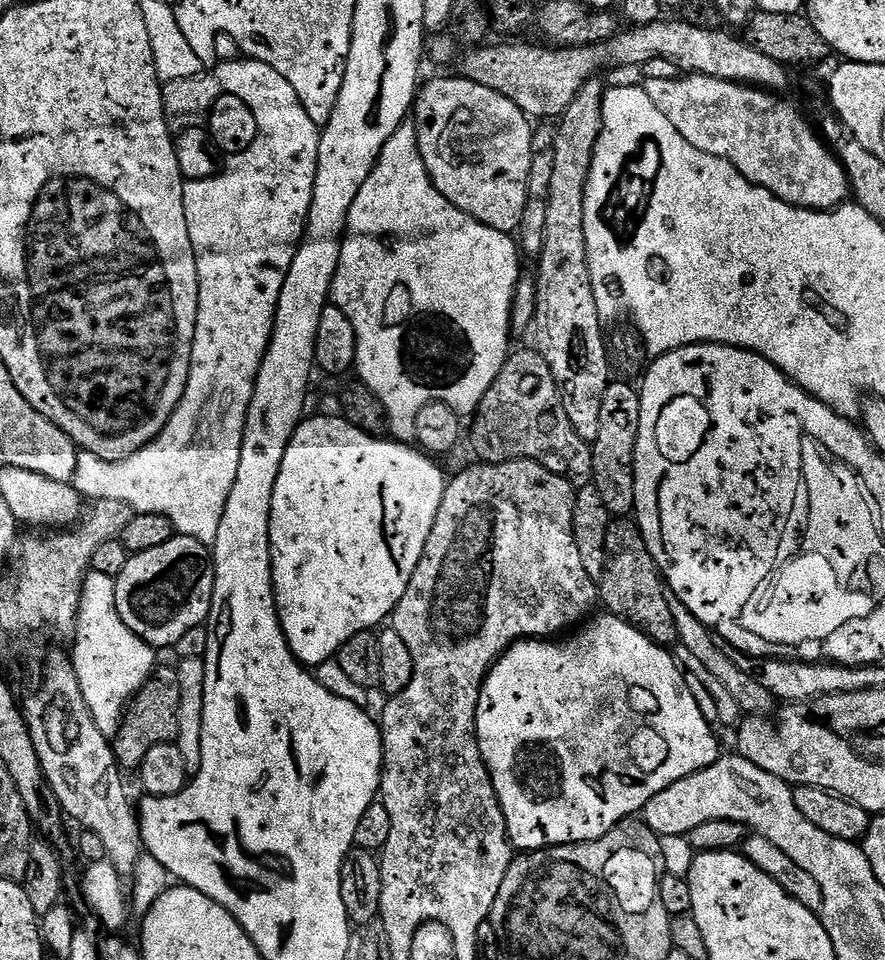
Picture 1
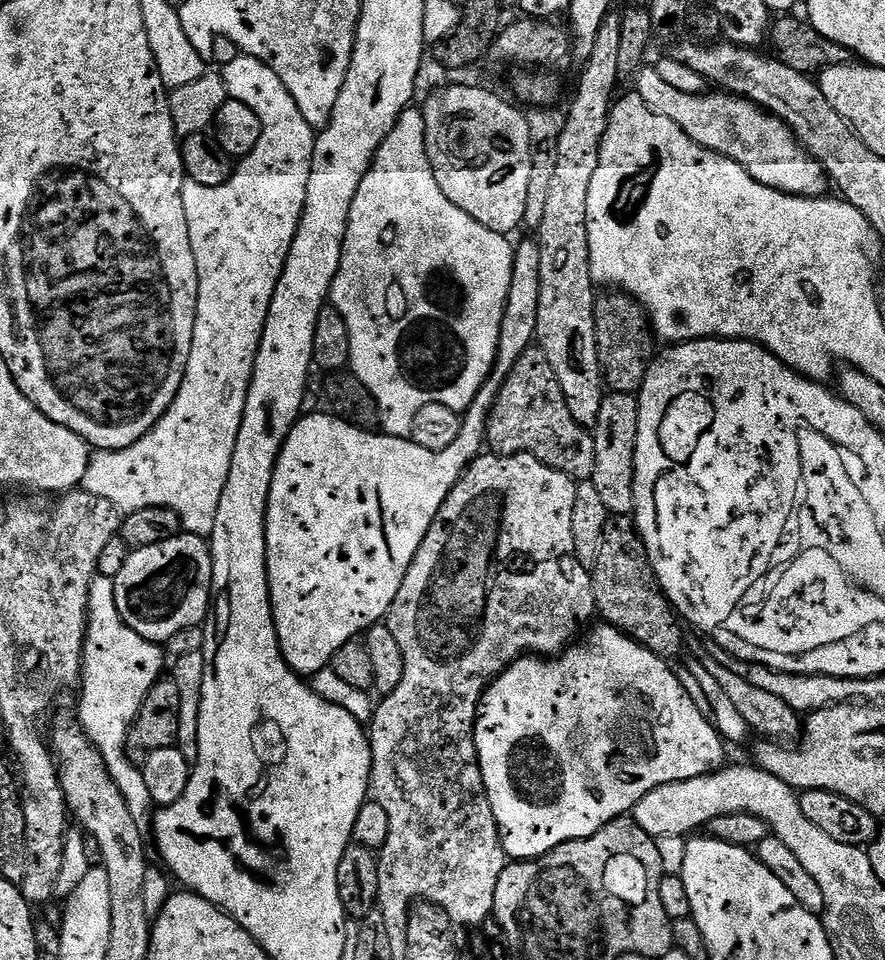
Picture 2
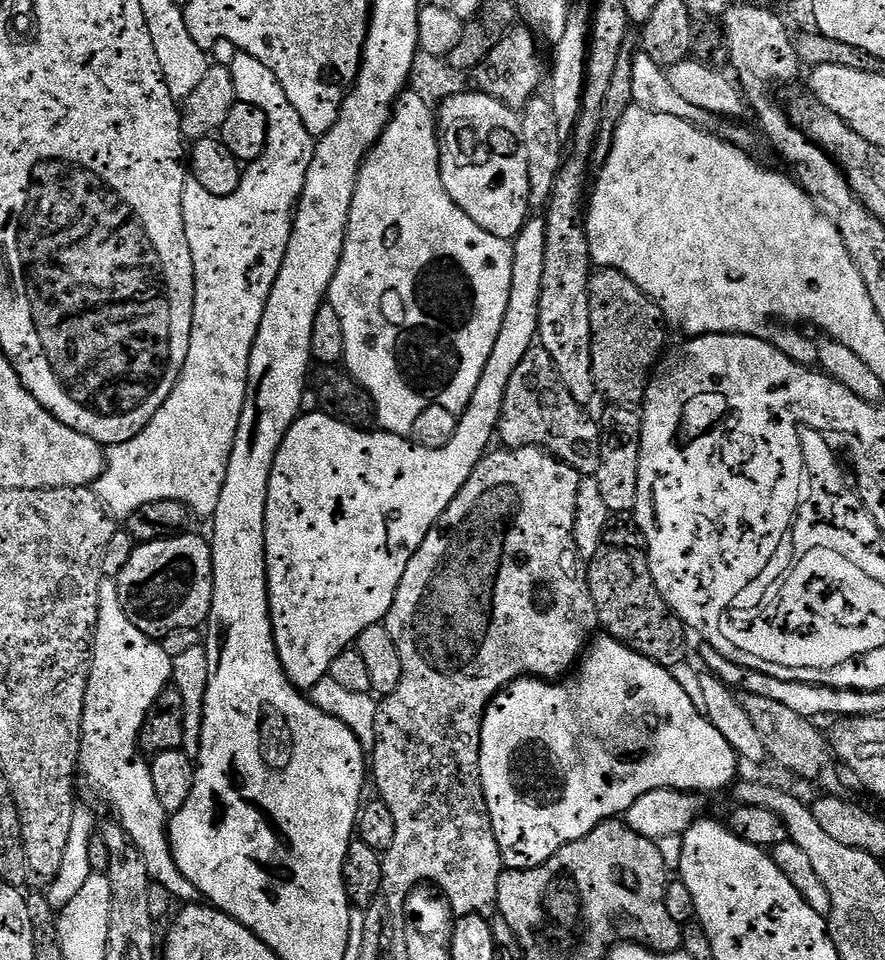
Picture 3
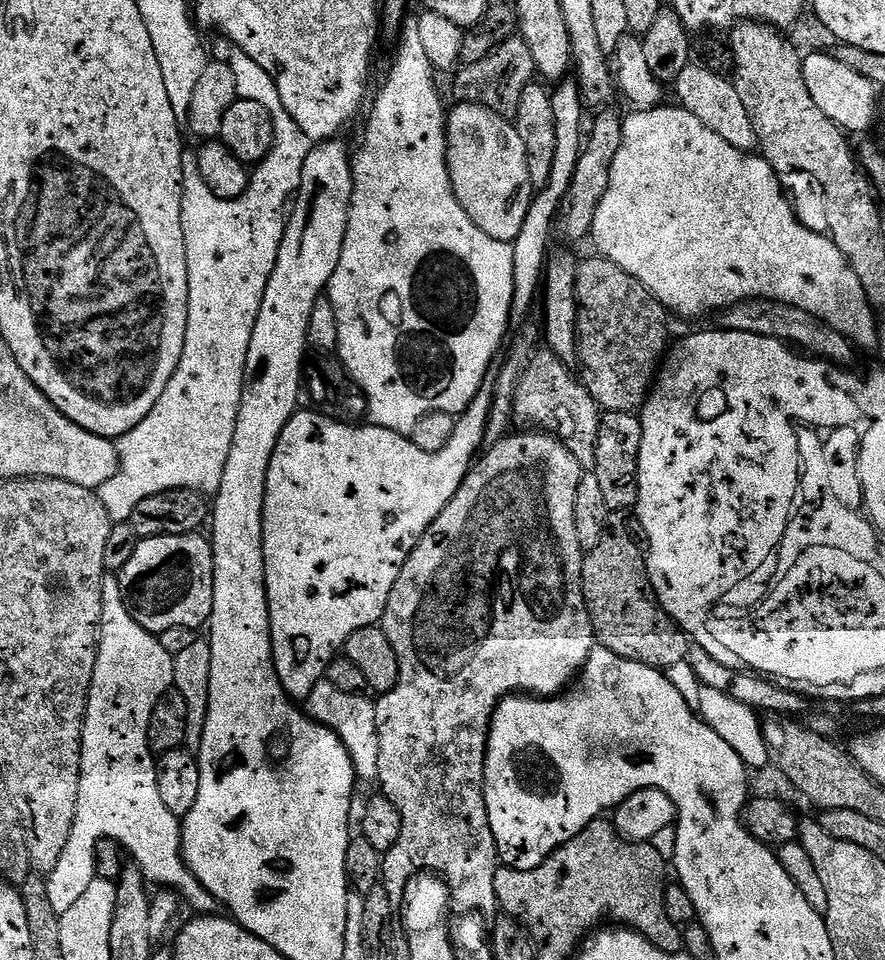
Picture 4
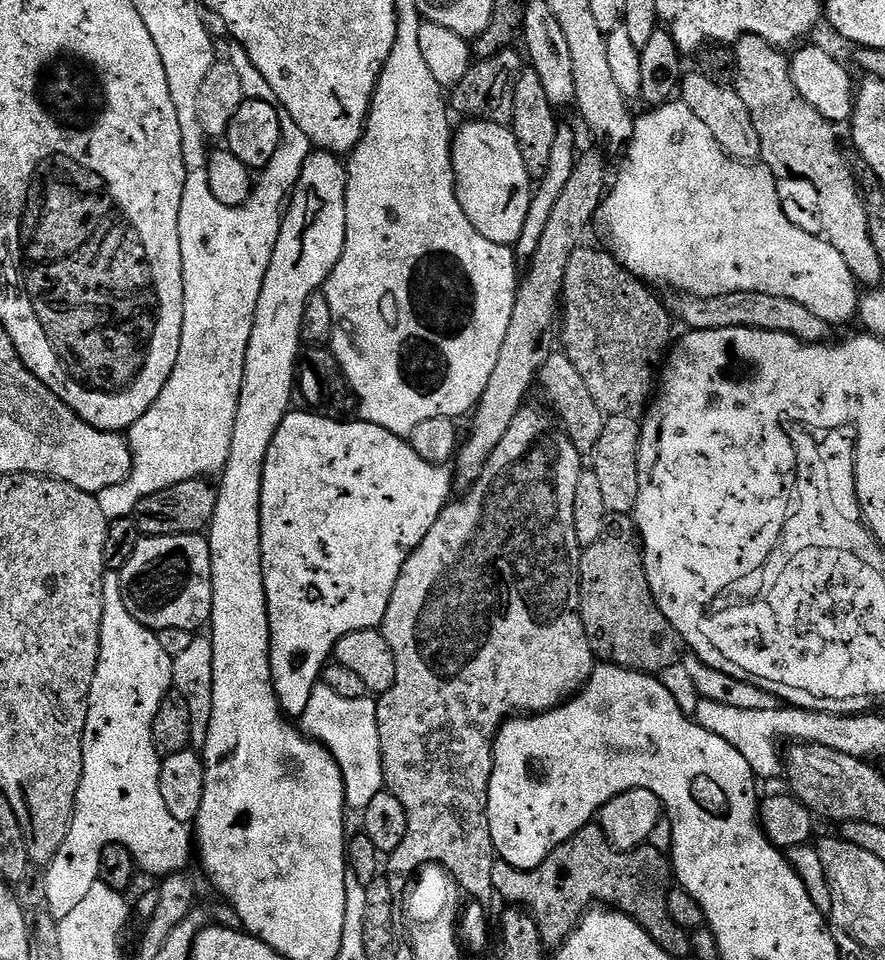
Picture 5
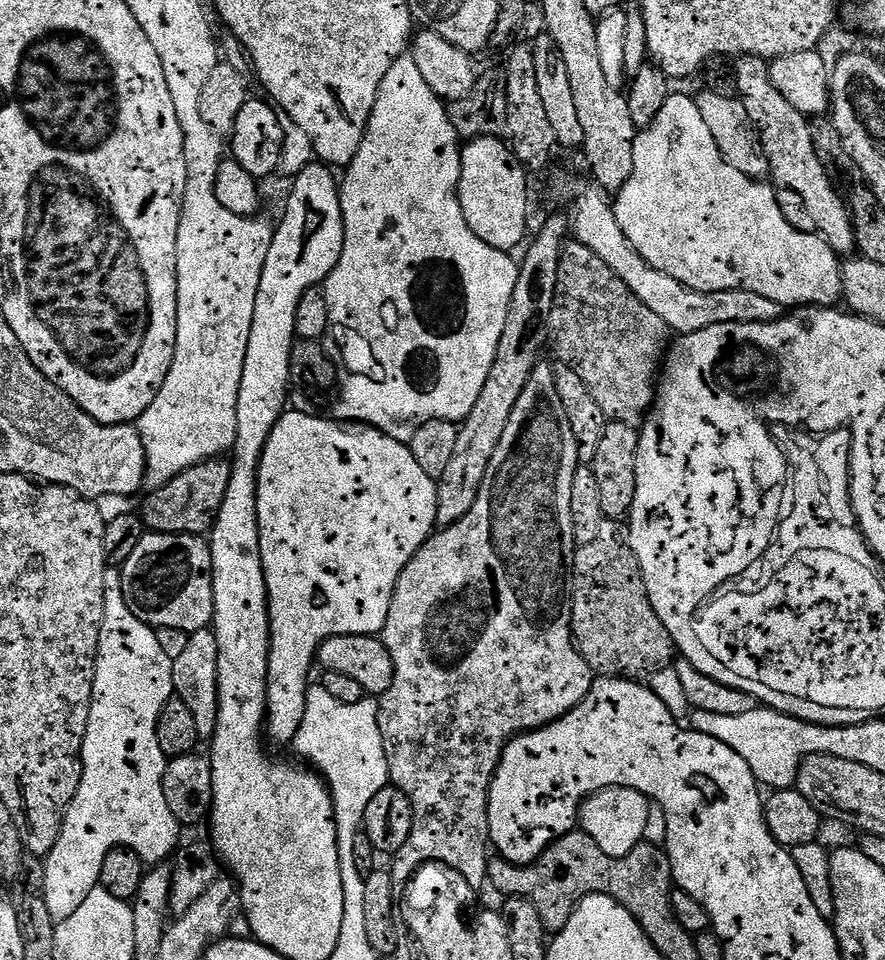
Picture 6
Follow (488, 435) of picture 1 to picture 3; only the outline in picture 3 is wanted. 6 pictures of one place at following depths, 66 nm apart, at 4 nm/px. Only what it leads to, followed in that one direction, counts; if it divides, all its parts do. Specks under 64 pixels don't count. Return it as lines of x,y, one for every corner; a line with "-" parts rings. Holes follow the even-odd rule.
534,346
526,354
526,358
518,362
514,374
510,374
510,386
506,386
506,394
500,411
498,440
501,440
504,448
543,448
554,458
558,458
575,472
579,472
581,477
595,476
600,465
600,425
584,412
587,412
585,405
574,402
550,354
546,354
544,348

